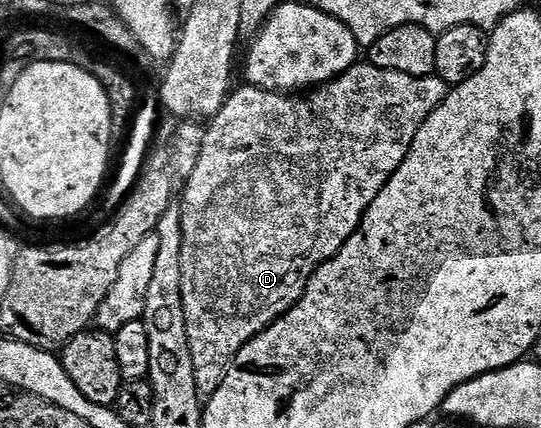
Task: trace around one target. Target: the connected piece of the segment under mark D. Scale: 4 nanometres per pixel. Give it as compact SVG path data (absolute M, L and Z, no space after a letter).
M367 61L356 62L353 67L346 69L346 73L342 73L337 79L331 79L328 83L320 84L319 87L308 94L281 93L279 91L267 91L264 87L253 87L251 85L243 86L244 87L237 86L235 90L229 94L220 112L212 116L210 122L207 124L204 132L204 140L202 141L202 153L198 153L198 165L194 165L194 173L190 173L188 182L183 184L182 195L184 191L184 199L181 198L179 200L180 212L182 213L182 305L186 309L186 337L190 337L190 353L194 357L194 377L198 381L198 389L200 390L201 396L204 397L212 395L218 389L218 385L222 385L222 381L228 372L228 366L232 364L232 359L239 351L241 351L255 335L262 333L262 329L269 327L275 319L282 318L284 314L299 301L308 284L308 278L314 274L322 264L334 258L342 249L342 245L346 245L348 238L359 229L362 217L366 213L368 206L374 201L374 197L378 197L378 193L384 188L386 181L390 181L390 177L398 169L398 165L402 165L402 161L406 157L406 153L410 149L410 145L414 141L418 129L422 129L422 125L430 117L430 113L434 113L434 109L438 109L438 105L444 103L444 99L450 90L448 83L442 81L436 74L427 75L426 77L410 77L410 73L394 73L390 69L378 69L373 63Z

